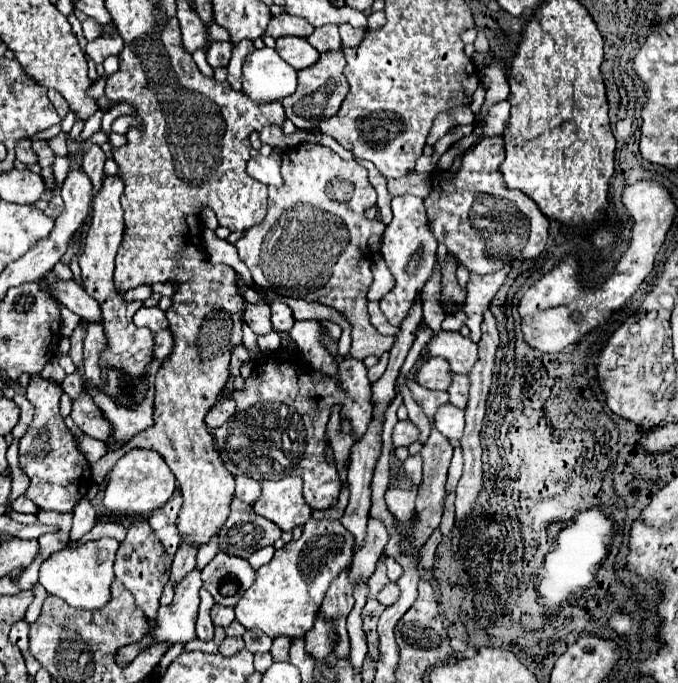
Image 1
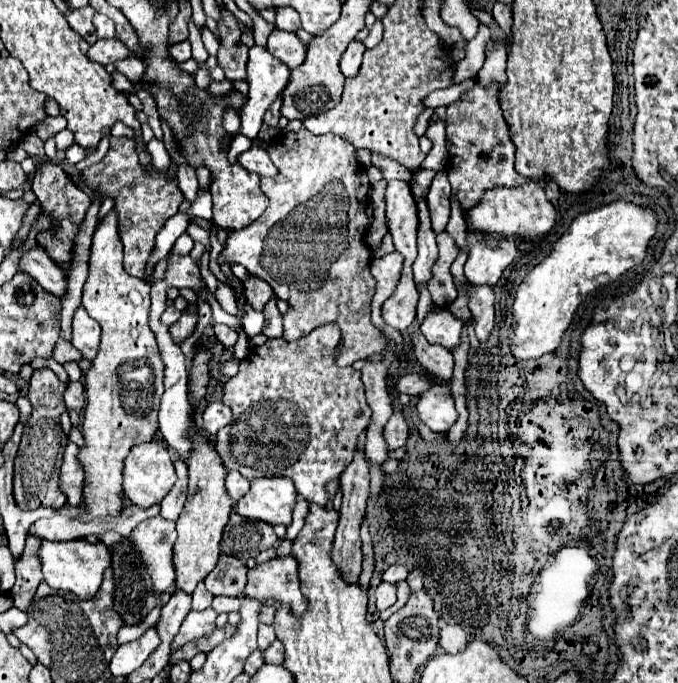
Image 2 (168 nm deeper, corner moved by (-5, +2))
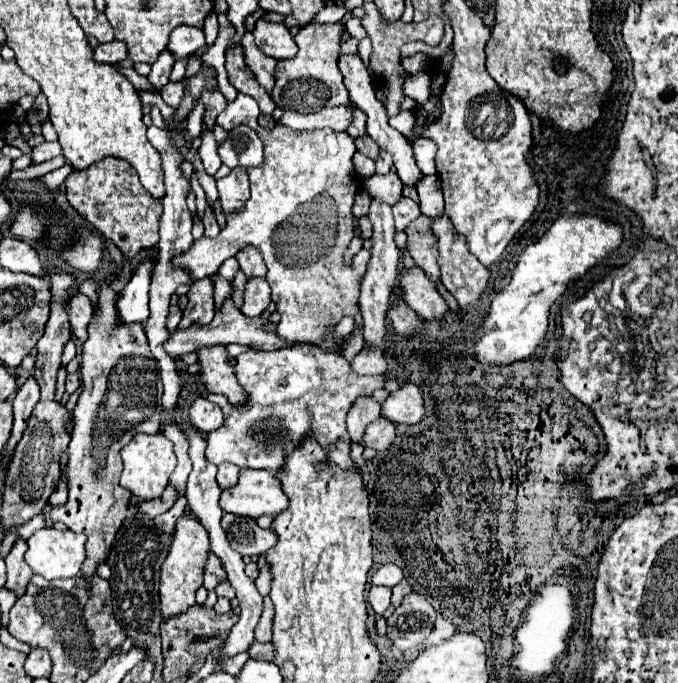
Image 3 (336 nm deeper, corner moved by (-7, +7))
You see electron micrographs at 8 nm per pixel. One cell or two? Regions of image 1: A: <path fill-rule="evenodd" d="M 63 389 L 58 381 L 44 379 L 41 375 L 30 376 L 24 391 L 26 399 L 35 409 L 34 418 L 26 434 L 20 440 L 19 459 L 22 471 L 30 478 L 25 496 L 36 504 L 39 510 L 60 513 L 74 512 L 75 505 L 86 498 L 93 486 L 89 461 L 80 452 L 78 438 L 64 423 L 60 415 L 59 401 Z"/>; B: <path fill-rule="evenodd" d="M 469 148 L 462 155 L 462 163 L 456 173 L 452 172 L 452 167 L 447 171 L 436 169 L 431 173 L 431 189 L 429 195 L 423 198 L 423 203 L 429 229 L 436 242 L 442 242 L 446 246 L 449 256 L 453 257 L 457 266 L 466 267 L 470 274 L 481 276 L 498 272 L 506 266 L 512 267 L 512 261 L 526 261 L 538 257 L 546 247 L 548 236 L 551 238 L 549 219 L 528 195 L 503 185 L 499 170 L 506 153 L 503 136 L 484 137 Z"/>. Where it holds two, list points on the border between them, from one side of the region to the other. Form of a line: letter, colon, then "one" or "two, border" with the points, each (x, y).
A: one
B: one

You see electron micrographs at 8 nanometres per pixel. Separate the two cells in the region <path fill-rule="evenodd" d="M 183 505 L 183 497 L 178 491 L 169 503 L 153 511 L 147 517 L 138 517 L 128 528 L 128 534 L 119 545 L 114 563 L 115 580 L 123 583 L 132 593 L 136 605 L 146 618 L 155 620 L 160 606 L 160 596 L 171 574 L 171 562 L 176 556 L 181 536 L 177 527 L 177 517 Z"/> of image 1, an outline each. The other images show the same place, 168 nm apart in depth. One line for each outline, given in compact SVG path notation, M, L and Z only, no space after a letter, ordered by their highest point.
M178 491L169 503L147 516L147 523L154 535L162 543L165 555L173 561L181 543L181 536L177 527L177 517L183 505L183 497Z
M138 517L128 528L128 534L119 545L114 563L115 580L123 583L132 593L136 605L146 618L155 620L160 606L160 596L171 574L171 560L165 555L164 548L157 535L149 527L146 517Z

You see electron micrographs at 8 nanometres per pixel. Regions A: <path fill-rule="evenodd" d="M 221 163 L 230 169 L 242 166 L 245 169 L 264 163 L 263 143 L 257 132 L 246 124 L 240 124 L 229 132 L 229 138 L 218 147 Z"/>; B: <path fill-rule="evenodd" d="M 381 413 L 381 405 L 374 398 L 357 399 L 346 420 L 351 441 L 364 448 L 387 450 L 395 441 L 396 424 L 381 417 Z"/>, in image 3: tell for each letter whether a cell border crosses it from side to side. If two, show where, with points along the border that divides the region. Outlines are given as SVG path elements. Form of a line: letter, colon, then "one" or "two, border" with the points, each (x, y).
A: one
B: two, border (380, 417), (377, 417), (364, 430), (363, 443)

